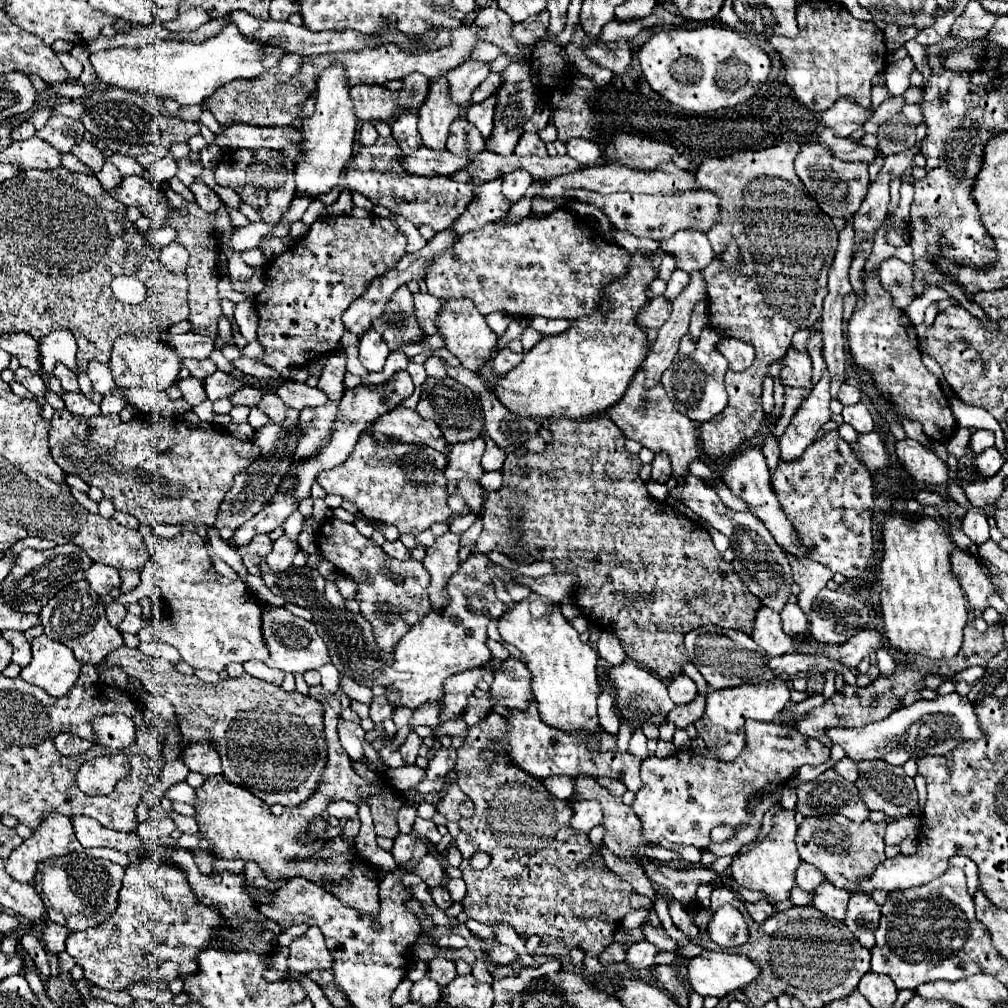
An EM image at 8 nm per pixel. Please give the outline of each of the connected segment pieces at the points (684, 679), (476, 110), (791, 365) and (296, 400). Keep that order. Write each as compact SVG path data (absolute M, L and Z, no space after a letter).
M681 674L681 676L677 676L677 678L671 680L671 684L669 684L669 696L671 696L671 700L677 706L689 704L697 696L697 686L695 686L695 682L689 676Z
M497 90L483 102L471 102L467 106L467 120L479 128L483 138L491 136L493 130L493 108L497 104Z
M793 346L783 356L783 368L779 370L783 386L809 388L811 386L811 358L807 352L799 352Z
M281 382L275 388L277 396L285 402L285 406L295 408L295 410L303 410L305 406L323 406L327 404L327 396L317 390L317 388L307 388L301 382Z

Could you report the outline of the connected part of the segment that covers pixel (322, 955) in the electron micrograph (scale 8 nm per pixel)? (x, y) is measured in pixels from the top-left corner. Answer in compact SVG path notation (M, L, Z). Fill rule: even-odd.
M311 926L301 938L289 946L289 968L293 972L307 974L311 970L329 970L333 966L333 956L329 954L323 934L319 928Z

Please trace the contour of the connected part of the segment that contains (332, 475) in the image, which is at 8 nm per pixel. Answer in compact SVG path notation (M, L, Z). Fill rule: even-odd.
M365 430L351 456L341 466L319 472L317 482L327 490L327 494L339 494L343 500L353 502L365 518L393 524L401 534L413 534L423 532L433 522L443 522L453 514L447 506L449 492L445 486L409 484L423 482L421 476L443 476L445 466L447 456L429 446L401 442L387 442L385 446L379 446L371 432Z

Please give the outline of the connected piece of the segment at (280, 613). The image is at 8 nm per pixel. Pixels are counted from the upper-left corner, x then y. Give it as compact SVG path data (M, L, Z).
M263 606L263 640L267 640L267 666L277 668L281 672L291 672L291 674L303 674L307 670L319 670L323 664L329 664L329 652L323 642L323 638L317 634L315 624L303 618L293 616L285 608L275 608L275 606Z

